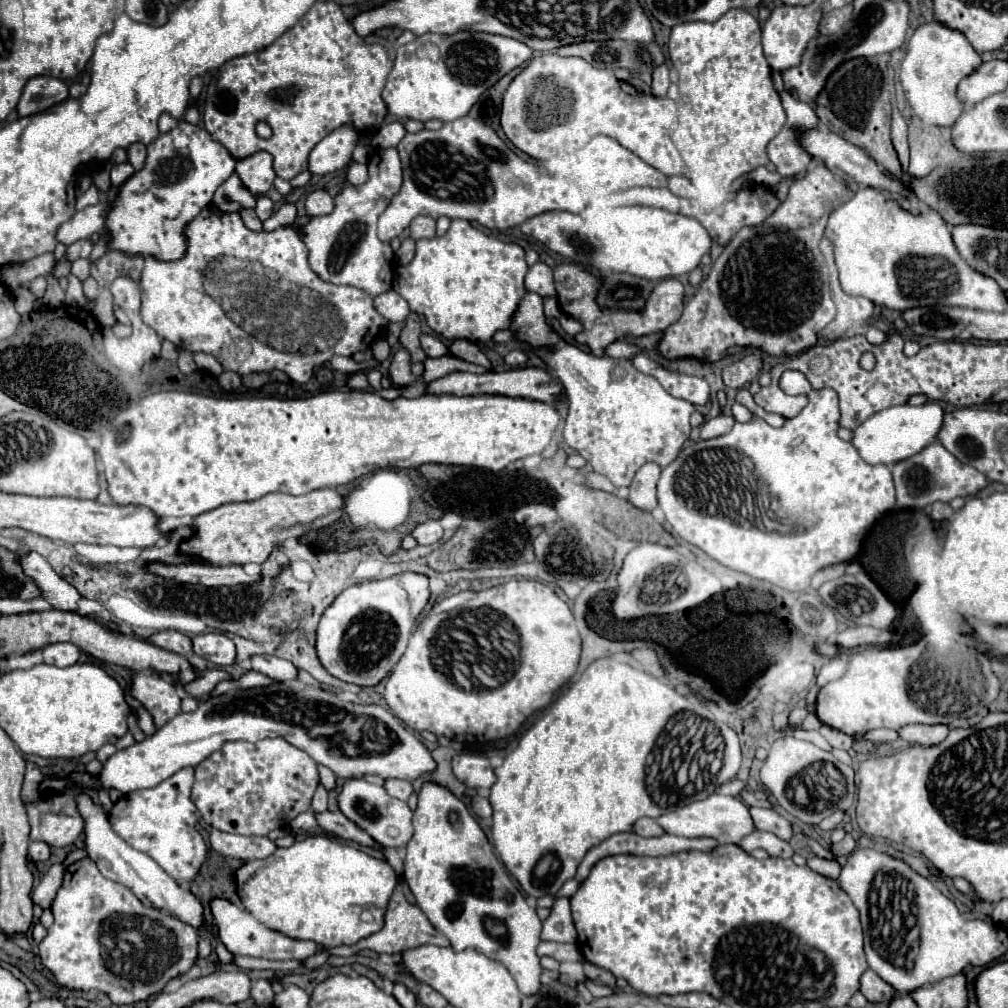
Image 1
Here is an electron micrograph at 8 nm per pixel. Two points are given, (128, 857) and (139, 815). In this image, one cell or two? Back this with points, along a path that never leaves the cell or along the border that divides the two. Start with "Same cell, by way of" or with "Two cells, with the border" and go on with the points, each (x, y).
Two cells, with the border (108, 815), (110, 825), (125, 842), (128, 842), (139, 852), (144, 852), (147, 856), (153, 858), (177, 882)

